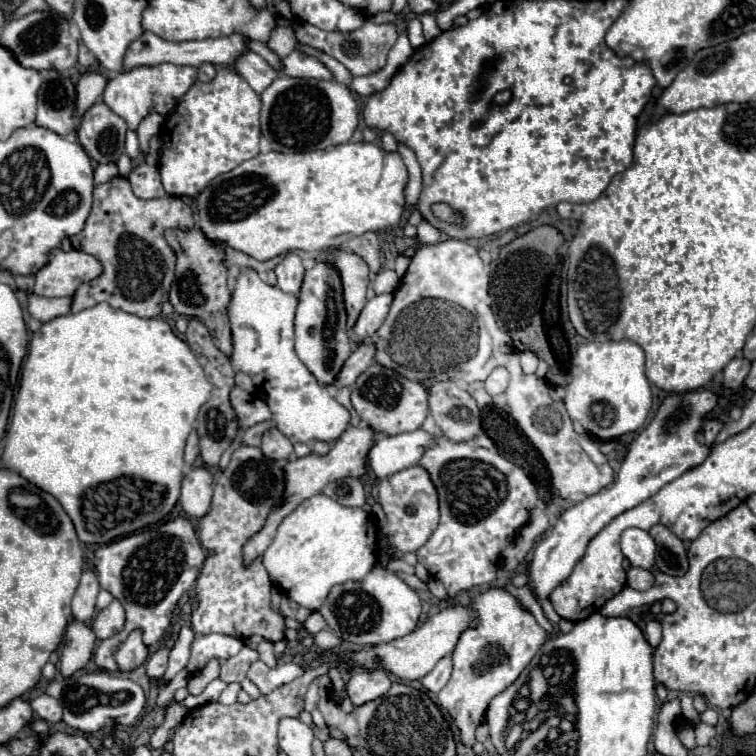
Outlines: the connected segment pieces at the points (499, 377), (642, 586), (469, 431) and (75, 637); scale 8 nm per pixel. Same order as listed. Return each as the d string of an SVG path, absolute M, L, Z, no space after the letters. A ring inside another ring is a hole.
M498 366L488 378L486 378L486 392L492 396L502 394L508 388L508 370L504 366Z
M630 568L628 572L628 586L634 588L634 590L646 590L646 588L652 588L654 584L654 576L650 570L644 570L644 568Z
M452 380L428 388L428 406L442 434L454 442L468 442L482 430L474 398Z
M72 620L64 634L64 644L60 650L60 672L64 678L70 678L76 670L84 668L92 658L96 636L90 624Z

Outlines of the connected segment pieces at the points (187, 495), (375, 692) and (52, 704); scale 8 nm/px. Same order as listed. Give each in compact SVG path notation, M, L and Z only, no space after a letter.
M200 466L188 472L182 480L180 506L188 518L202 518L210 510L212 500L212 474Z
M372 670L372 672L360 672L354 674L348 682L348 698L354 706L362 706L370 700L380 698L390 690L392 682L384 670Z
M42 694L42 696L34 698L34 700L30 702L30 706L32 706L32 710L36 712L38 718L42 718L42 720L46 720L46 722L50 722L50 724L62 720L62 706L60 706L52 696Z

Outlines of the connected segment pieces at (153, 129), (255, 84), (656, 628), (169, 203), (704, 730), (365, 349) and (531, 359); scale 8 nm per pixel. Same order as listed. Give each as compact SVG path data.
M150 112L138 126L138 138L140 138L140 148L142 148L142 154L148 152L148 142L152 136L156 136L160 132L160 124L164 122L164 116L158 114L158 112Z
M254 52L242 54L242 56L236 60L234 68L238 70L238 74L240 74L242 78L246 78L246 82L248 82L248 84L254 88L254 92L258 92L258 94L262 94L262 92L280 76L278 70L274 70L266 60L262 60L262 56L258 56L258 54L254 54Z
M658 620L648 622L648 626L646 626L646 640L648 640L648 644L652 648L656 648L660 644L660 638L662 638L662 626L660 626L660 622Z
M122 176L112 178L106 184L94 188L92 212L80 234L70 242L76 250L92 254L102 262L102 274L90 282L78 286L72 298L72 312L92 308L100 302L108 302L112 308L124 310L140 318L156 318L162 314L162 302L168 296L174 280L176 254L168 246L164 232L168 228L192 228L196 224L188 204L176 196L142 200L136 198L130 182Z
M698 724L696 726L696 744L698 746L704 746L708 738L712 738L716 732L714 732L714 726L708 726L708 724Z
M360 344L350 358L346 360L346 364L342 366L342 372L338 374L334 388L342 388L342 386L352 386L356 382L356 378L374 362L374 344Z
M522 352L520 354L520 366L526 374L534 374L538 366L538 356L534 352Z

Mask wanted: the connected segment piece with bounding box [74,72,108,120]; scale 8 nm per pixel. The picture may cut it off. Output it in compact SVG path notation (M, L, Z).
M94 72L80 76L80 82L76 86L76 94L78 94L78 98L76 98L76 114L74 114L76 120L80 120L80 116L102 96L102 92L106 88L106 82L108 80L104 76L94 74Z

